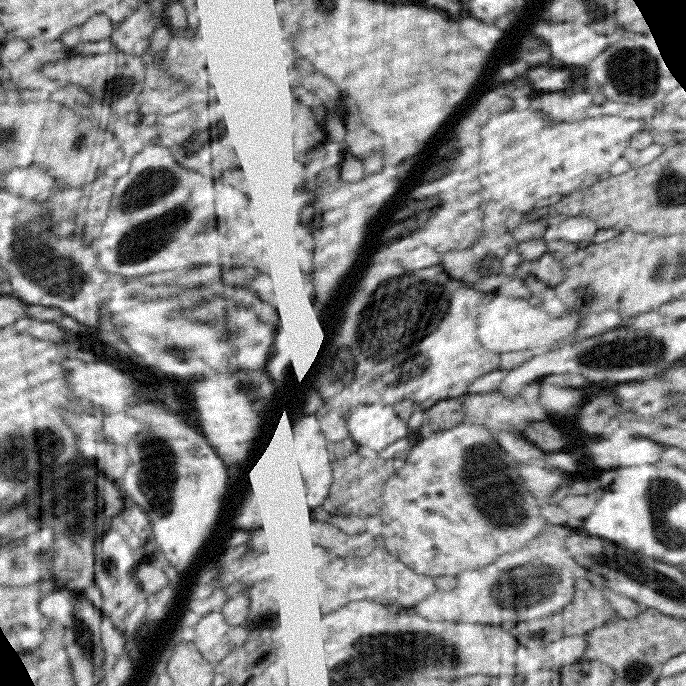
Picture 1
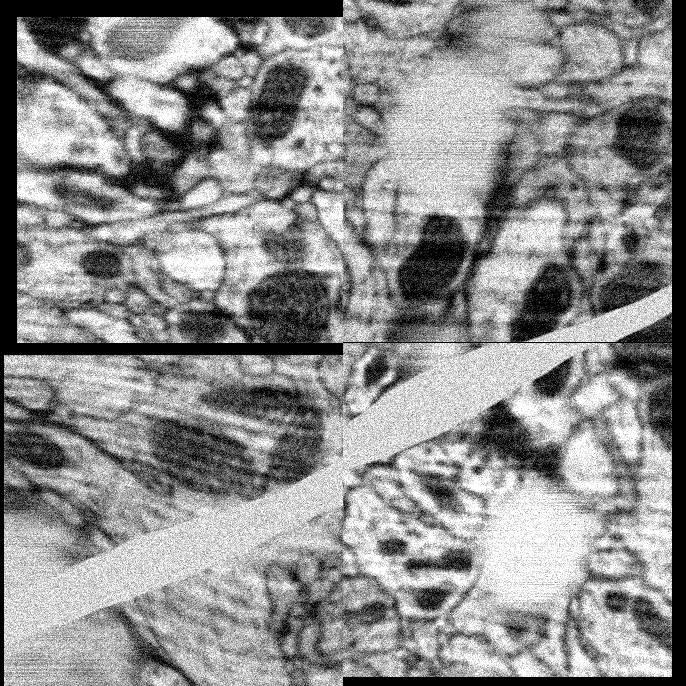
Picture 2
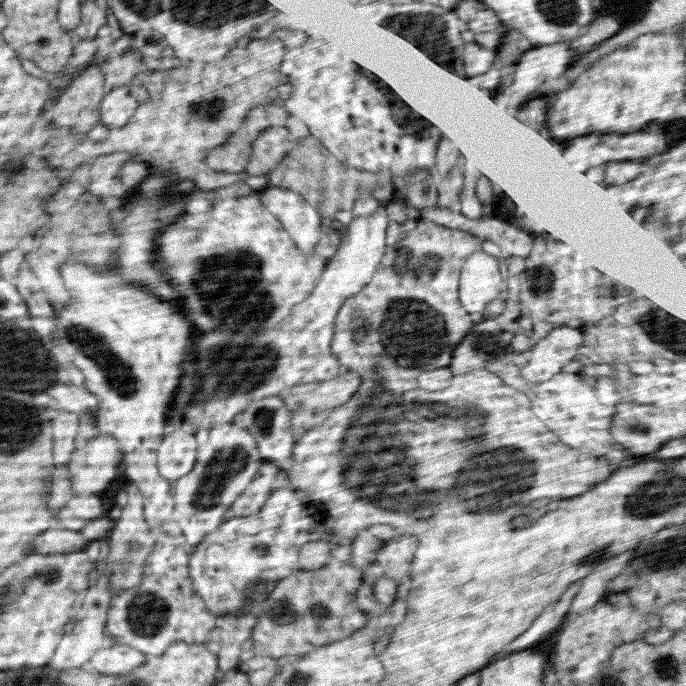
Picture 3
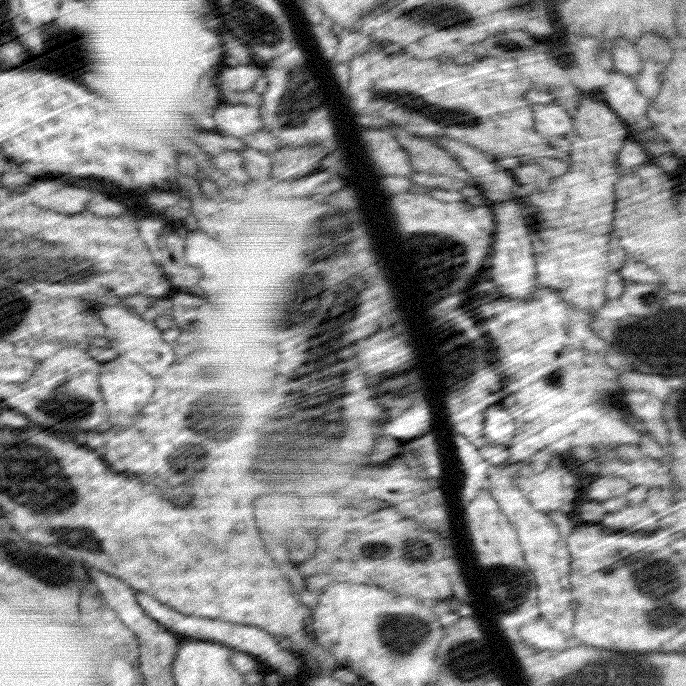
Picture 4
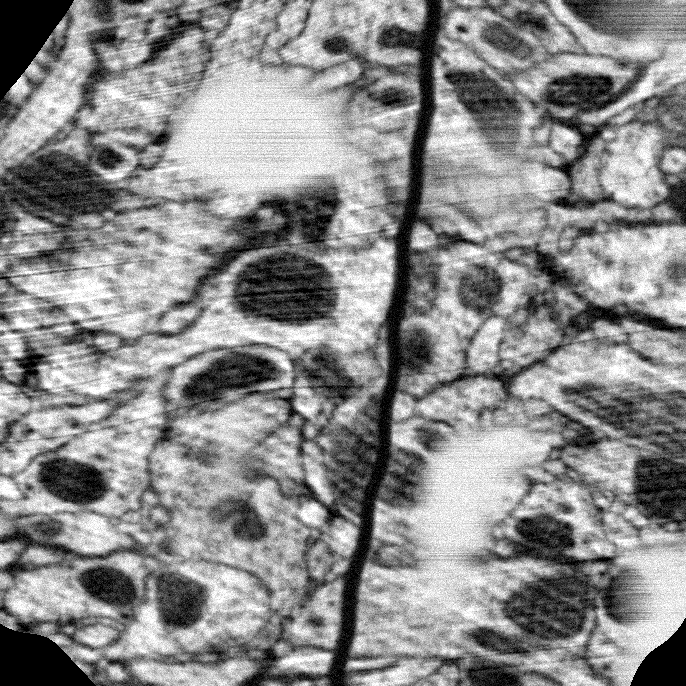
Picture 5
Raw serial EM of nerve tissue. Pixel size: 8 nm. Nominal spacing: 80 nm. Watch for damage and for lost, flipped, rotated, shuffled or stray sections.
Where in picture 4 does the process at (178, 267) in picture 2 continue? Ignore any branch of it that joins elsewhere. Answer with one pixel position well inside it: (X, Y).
(204, 254)

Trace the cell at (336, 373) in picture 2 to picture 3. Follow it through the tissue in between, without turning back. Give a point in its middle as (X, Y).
(341, 390)

